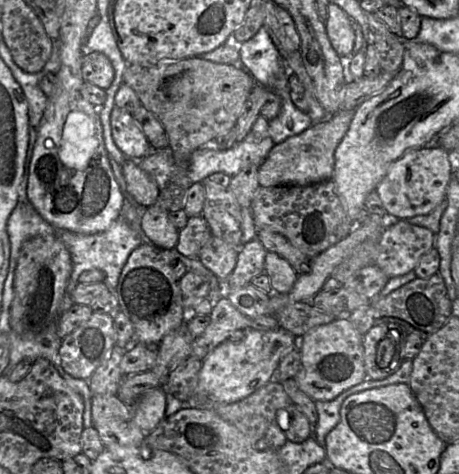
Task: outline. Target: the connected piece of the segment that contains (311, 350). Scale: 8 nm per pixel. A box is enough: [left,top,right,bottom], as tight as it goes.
[294,316,367,401]

